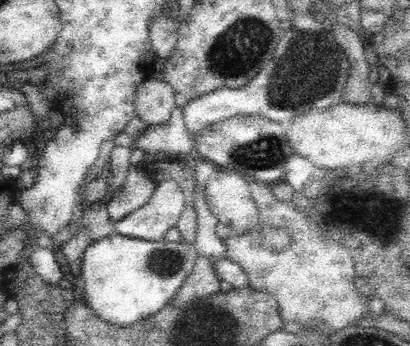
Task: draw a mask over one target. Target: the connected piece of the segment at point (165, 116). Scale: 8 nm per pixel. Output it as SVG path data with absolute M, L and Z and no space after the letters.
M147 78L135 94L135 112L149 126L168 122L176 106L174 89L165 81Z

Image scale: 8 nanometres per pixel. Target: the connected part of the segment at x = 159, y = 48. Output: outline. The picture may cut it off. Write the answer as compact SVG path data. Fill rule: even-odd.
M162 14L150 23L149 37L159 63L170 58L176 50L179 21L180 18L170 19Z

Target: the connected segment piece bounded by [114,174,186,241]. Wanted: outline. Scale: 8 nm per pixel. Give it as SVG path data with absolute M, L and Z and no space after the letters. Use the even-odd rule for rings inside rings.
M164 174L152 198L144 206L116 223L116 233L130 238L160 241L165 239L170 228L176 227L186 204L175 179L168 176Z

